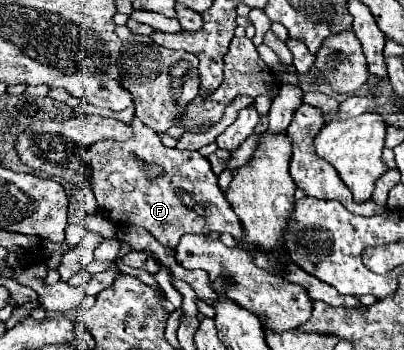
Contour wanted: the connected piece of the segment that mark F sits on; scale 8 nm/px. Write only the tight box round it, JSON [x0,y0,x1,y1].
[83,119,239,249]

